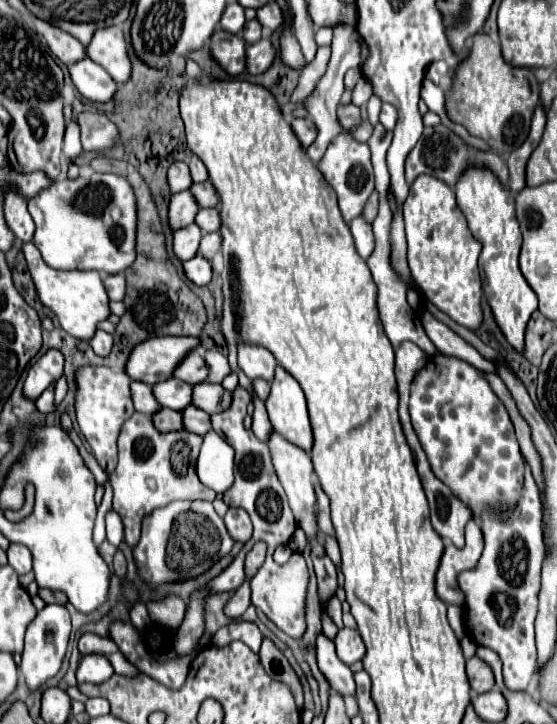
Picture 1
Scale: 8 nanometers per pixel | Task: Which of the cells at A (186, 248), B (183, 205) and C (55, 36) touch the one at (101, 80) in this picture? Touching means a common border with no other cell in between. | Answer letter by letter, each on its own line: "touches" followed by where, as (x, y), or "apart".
A: apart
B: apart
C: touches (77, 60)

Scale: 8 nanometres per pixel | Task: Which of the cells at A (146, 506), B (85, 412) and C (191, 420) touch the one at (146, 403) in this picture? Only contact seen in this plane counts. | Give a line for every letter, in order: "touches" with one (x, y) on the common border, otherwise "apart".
A: touches (144, 413)
B: touches (131, 397)
C: apart

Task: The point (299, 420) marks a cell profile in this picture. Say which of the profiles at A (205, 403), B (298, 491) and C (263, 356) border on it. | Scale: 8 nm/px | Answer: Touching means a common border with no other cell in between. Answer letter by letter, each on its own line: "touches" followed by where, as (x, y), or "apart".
A: apart
B: touches (289, 441)
C: touches (273, 373)

